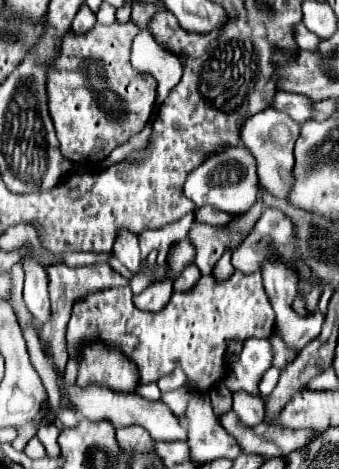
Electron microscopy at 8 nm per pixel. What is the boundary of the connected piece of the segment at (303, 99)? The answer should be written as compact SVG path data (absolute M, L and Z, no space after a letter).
M280 91L278 97L274 97L272 107L288 113L298 123L304 123L306 119L312 119L312 115L314 115L312 99L306 97L306 95L300 95L300 93L284 93L284 91Z

